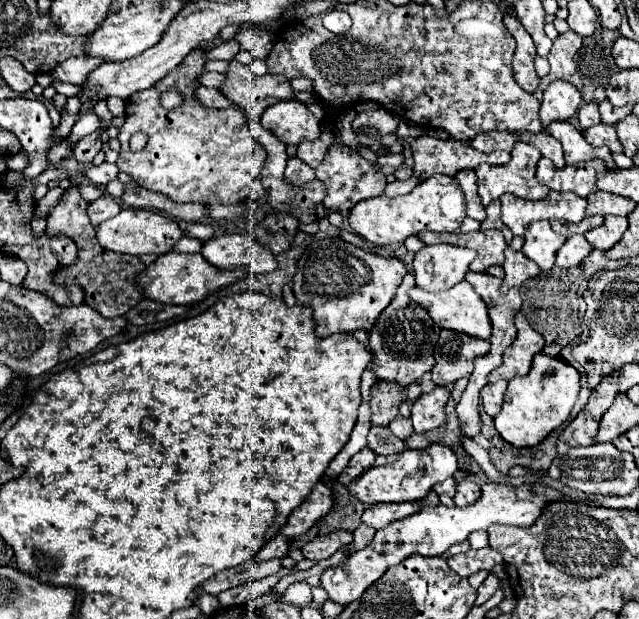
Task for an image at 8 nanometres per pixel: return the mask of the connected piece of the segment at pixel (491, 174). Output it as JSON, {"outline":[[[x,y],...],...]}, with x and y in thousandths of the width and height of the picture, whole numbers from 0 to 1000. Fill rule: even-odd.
{"outline":[[[811,229],[801,242],[801,258],[789,268],[764,268],[764,265],[751,265],[745,271],[748,281],[748,313],[754,320],[754,330],[764,333],[770,323],[776,323],[786,313],[804,313],[811,320],[820,323],[851,323],[858,317],[858,304],[851,297],[842,297],[839,291],[839,265],[848,255],[848,249],[842,246],[842,239],[836,239],[833,233],[823,229]]]}

